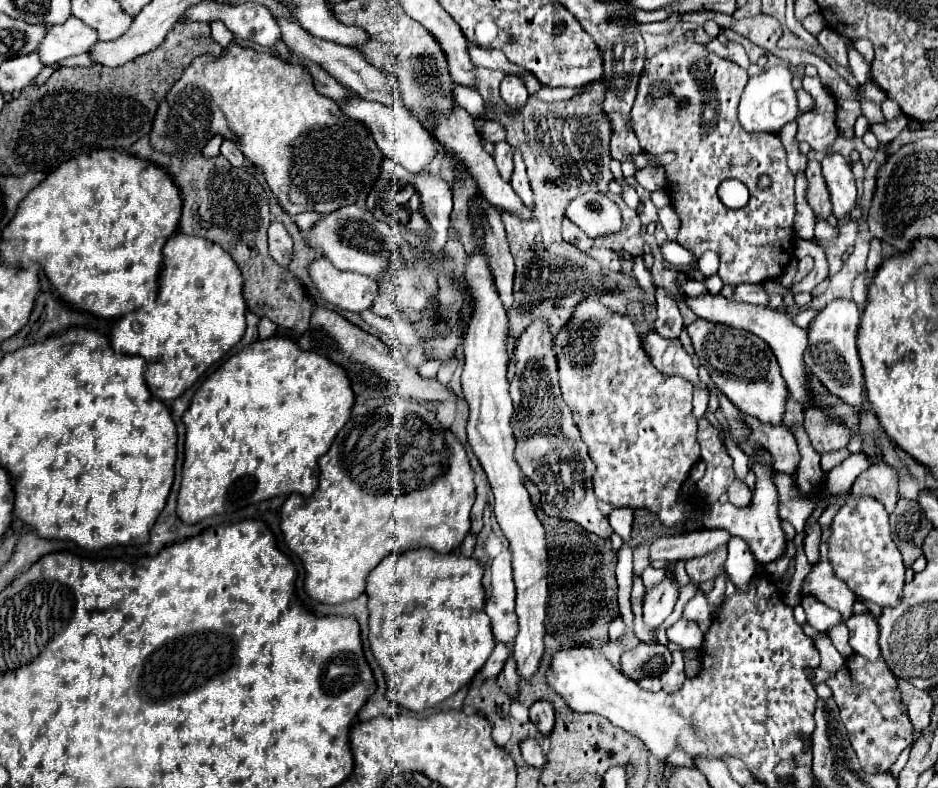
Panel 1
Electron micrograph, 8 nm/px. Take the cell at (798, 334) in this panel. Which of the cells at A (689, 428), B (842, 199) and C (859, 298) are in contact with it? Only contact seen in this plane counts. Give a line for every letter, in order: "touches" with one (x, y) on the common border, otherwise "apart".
A: apart
B: apart
C: apart

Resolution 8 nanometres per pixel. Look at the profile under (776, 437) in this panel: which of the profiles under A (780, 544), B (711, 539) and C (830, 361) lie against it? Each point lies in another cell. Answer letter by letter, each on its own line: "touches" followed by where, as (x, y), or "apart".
A: touches (767, 454)
B: apart
C: apart

